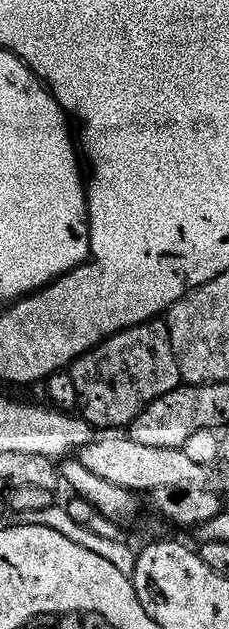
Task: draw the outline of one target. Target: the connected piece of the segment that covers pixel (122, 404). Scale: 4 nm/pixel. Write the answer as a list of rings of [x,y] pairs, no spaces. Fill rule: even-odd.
[[[165,320],[146,321],[112,335],[72,366],[81,416],[98,431],[122,431],[148,406],[183,384],[180,363]]]

